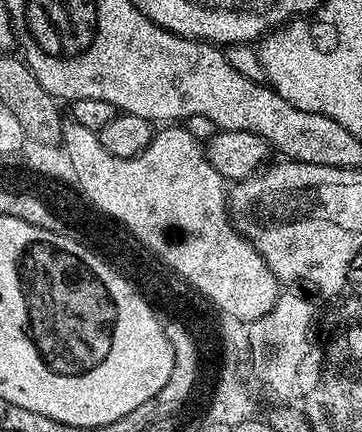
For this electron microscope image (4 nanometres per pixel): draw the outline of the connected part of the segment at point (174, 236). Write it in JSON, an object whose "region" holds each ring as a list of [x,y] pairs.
{"region":[[[68,121],[60,132],[68,139],[68,151],[84,190],[104,211],[132,223],[140,239],[148,239],[156,251],[164,251],[164,259],[172,267],[180,267],[196,287],[204,287],[224,311],[252,319],[267,311],[269,303],[276,303],[281,284],[256,246],[234,226],[228,210],[229,188],[204,156],[204,143],[184,128],[187,126],[164,126],[168,127],[159,128],[146,149],[125,159],[106,150],[99,134],[86,125]]]}

